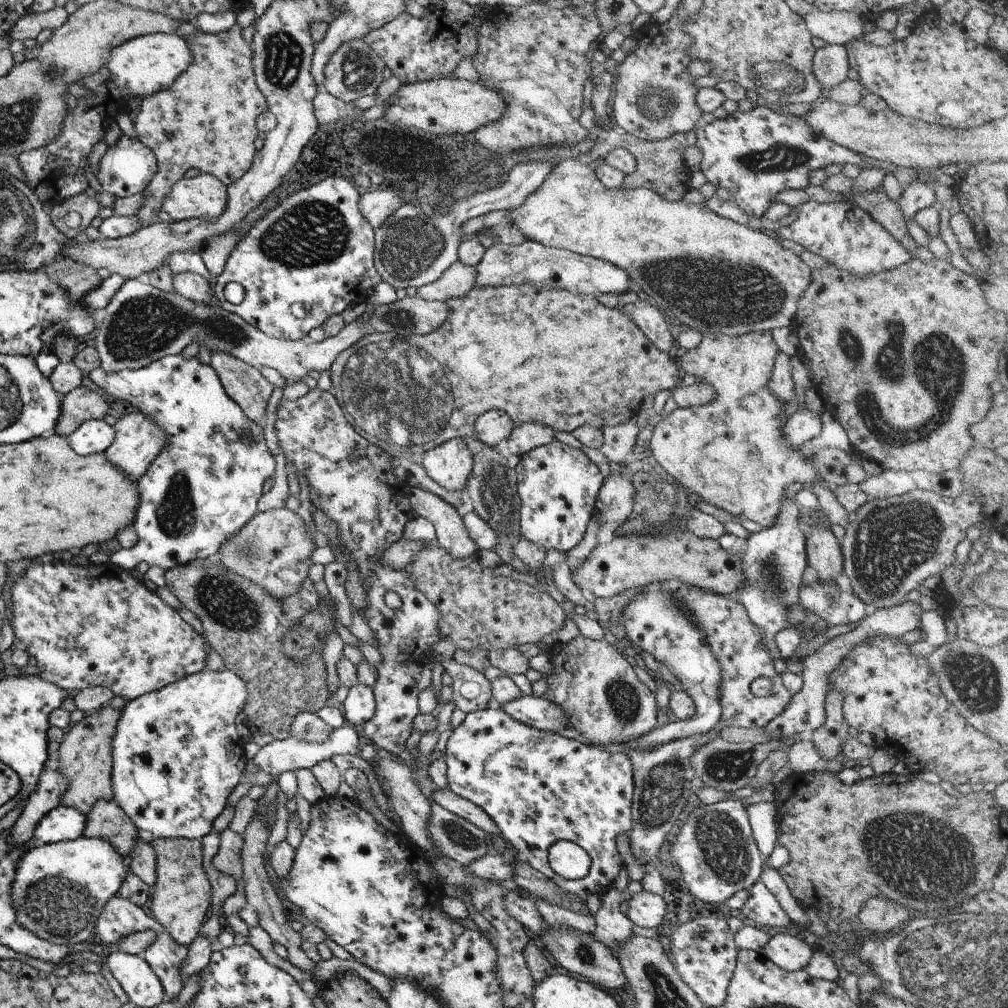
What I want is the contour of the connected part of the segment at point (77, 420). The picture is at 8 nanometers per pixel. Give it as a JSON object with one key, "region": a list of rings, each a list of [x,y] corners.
{"region":[[[79,385],[71,392],[62,395],[59,418],[55,422],[53,433],[66,437],[82,422],[89,419],[102,419],[107,409],[107,403],[99,393]]]}

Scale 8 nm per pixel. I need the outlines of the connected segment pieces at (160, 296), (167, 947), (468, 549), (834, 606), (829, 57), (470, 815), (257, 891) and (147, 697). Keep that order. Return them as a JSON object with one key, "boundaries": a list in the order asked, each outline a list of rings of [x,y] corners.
{"boundaries":[[[[127,279],[119,290],[111,296],[107,306],[100,311],[98,324],[92,335],[105,334],[105,350],[99,350],[101,368],[107,372],[137,370],[149,366],[167,355],[179,354],[187,344],[195,342],[211,350],[227,352],[252,367],[268,366],[277,370],[292,386],[302,382],[311,370],[326,371],[337,355],[353,346],[370,331],[369,314],[363,312],[355,320],[346,324],[335,336],[320,342],[308,339],[296,341],[277,340],[249,326],[236,314],[223,310],[218,304],[201,304],[184,299],[179,293],[163,292],[136,279]]],[[[165,932],[155,933],[153,942],[141,955],[160,981],[166,1000],[172,999],[183,986],[178,971],[185,956],[186,947],[178,946]]],[[[411,487],[407,494],[411,513],[428,520],[434,528],[437,544],[451,558],[467,558],[478,550],[469,538],[462,517],[451,504],[419,487]]],[[[817,580],[808,586],[800,586],[798,595],[799,604],[805,613],[812,613],[819,619],[822,619],[827,625],[848,625],[853,624],[864,618],[865,610],[864,605],[852,594],[843,592],[838,586],[833,583],[821,585]]],[[[827,44],[817,49],[812,57],[812,74],[824,95],[845,81],[848,68],[843,45]]],[[[449,788],[435,789],[432,794],[432,800],[435,800],[438,806],[447,810],[450,814],[459,816],[483,833],[489,835],[499,835],[493,824],[493,818],[488,818],[475,804],[460,798],[451,792]]],[[[254,811],[254,816],[250,819],[248,826],[244,830],[242,835],[243,847],[241,849],[241,865],[243,866],[243,877],[240,884],[243,888],[243,895],[245,898],[245,906],[255,911],[257,920],[259,921],[259,927],[263,929],[271,938],[273,943],[279,943],[287,951],[286,960],[294,967],[297,967],[303,972],[311,975],[315,968],[315,962],[311,961],[300,945],[302,944],[301,936],[295,932],[293,928],[290,928],[289,912],[281,906],[279,898],[275,895],[274,888],[271,887],[269,880],[262,868],[263,853],[265,852],[265,845],[267,837],[270,835],[268,824],[266,820],[258,811]]],[[[201,670],[201,672],[195,672],[195,674],[189,674],[189,676],[183,676],[181,680],[173,682],[173,684],[167,684],[155,692],[142,694],[133,700],[126,701],[121,708],[121,714],[119,714],[119,720],[117,720],[117,726],[115,726],[115,734],[111,739],[111,790],[113,790],[112,800],[123,812],[125,812],[126,818],[135,826],[135,829],[145,830],[150,832],[155,839],[199,839],[204,835],[210,833],[211,824],[215,821],[215,818],[222,813],[226,808],[225,801],[230,792],[234,790],[238,784],[240,775],[245,769],[246,761],[243,755],[243,741],[237,736],[235,730],[235,716],[242,712],[243,704],[245,703],[245,684],[235,673],[230,670],[223,671],[211,671]]]]}

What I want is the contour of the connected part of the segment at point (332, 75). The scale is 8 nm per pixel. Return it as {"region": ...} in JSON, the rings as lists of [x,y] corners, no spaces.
{"region":[[[361,39],[343,42],[327,60],[323,68],[323,85],[327,93],[343,102],[353,102],[356,98],[375,93],[382,81],[381,72],[385,64],[381,58]]]}

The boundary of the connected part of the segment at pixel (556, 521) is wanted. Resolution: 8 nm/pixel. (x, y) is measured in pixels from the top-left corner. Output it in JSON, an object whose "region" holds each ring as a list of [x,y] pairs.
{"region":[[[555,438],[546,445],[528,450],[518,458],[514,471],[520,500],[519,538],[545,550],[565,552],[573,548],[587,528],[604,478],[581,449],[574,449]]]}

